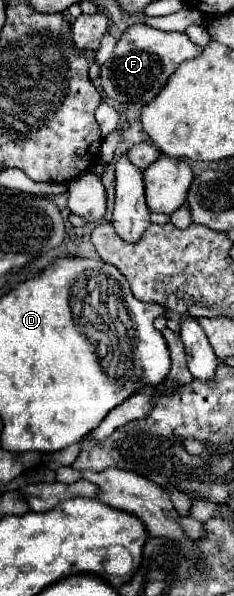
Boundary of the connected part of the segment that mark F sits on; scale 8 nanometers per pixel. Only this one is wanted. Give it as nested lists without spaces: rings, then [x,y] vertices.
[[[142,23],[126,27],[116,43],[110,63],[100,65],[100,87],[104,95],[116,103],[150,103],[166,85],[174,69],[186,61],[200,55],[200,49],[188,39],[186,33],[166,33]]]

